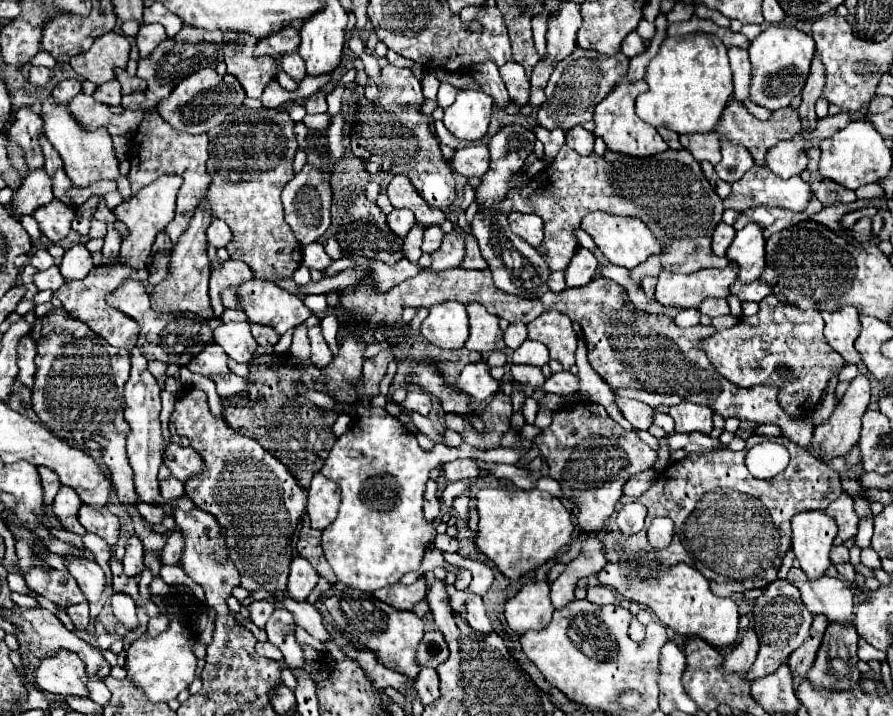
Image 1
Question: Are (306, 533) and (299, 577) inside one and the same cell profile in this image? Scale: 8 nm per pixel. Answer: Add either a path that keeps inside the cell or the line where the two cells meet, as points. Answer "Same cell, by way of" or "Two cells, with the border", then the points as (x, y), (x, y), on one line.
Two cells, with the border (299, 554), (301, 554), (303, 557), (306, 557), (309, 563), (312, 563), (312, 566), (315, 568), (315, 571), (317, 571), (317, 573), (320, 576)

